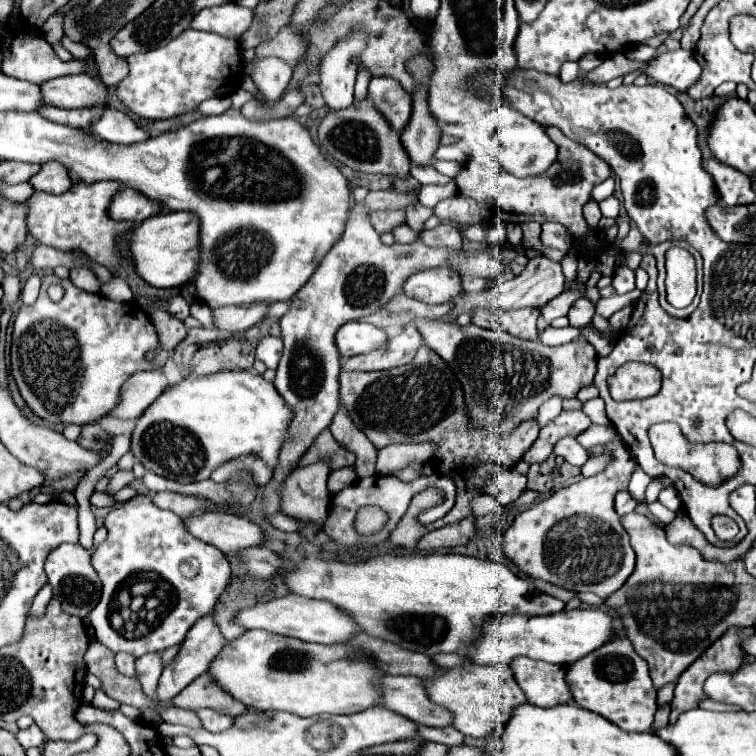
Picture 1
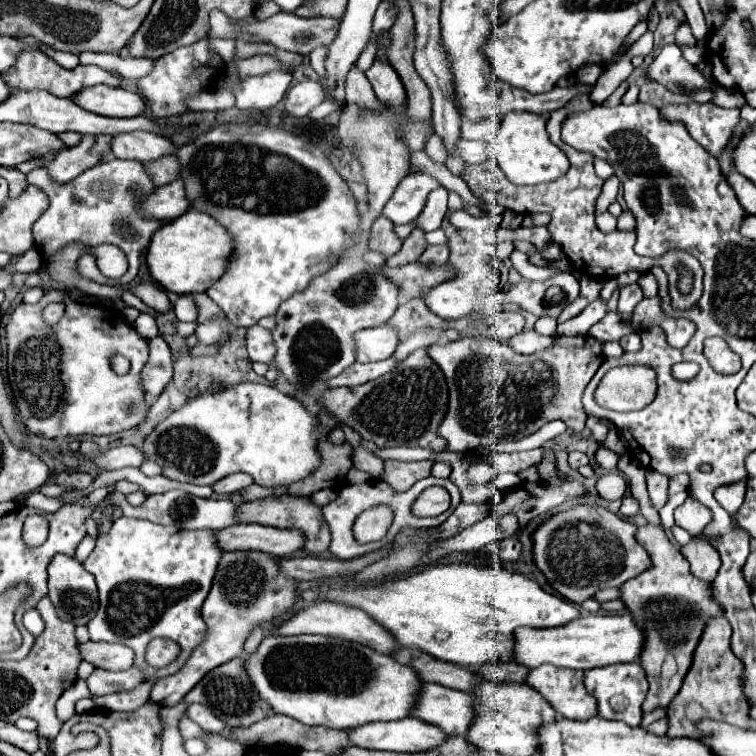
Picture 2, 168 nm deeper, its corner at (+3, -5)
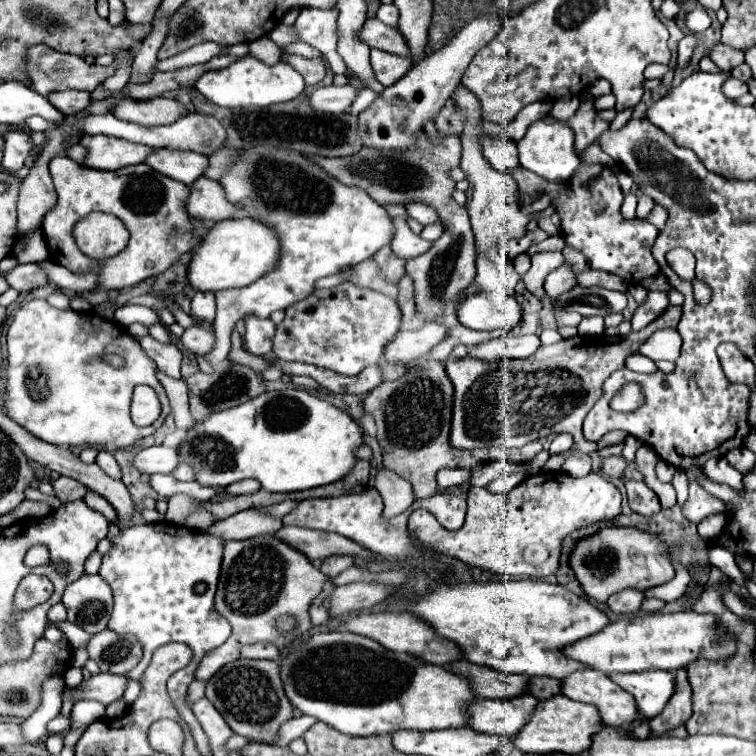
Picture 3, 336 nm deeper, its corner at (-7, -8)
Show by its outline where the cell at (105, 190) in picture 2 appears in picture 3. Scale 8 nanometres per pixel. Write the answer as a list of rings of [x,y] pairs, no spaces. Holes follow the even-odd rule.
[[[69,157],[51,159],[51,177],[57,191],[57,205],[43,219],[43,235],[49,247],[49,259],[67,267],[73,273],[83,273],[93,267],[93,259],[87,257],[75,243],[73,225],[87,217],[91,211],[103,211],[119,217],[131,233],[129,245],[115,257],[107,259],[99,267],[99,287],[103,289],[123,289],[133,287],[141,281],[167,271],[177,259],[195,249],[193,223],[185,209],[185,199],[189,197],[189,187],[169,179],[149,165],[127,165],[117,171],[95,171],[83,167]]]

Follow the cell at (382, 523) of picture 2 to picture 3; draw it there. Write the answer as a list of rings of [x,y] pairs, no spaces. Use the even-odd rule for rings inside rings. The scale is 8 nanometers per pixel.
[[[379,469],[377,471],[375,489],[383,497],[383,503],[385,503],[383,515],[385,517],[395,517],[395,515],[403,513],[415,501],[411,483],[405,481],[405,479],[401,479],[393,471],[387,471],[387,469]]]

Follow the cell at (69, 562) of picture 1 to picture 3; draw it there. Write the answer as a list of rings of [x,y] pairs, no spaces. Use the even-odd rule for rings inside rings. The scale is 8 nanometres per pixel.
[[[83,575],[65,589],[63,605],[67,609],[67,621],[95,635],[107,629],[113,593],[101,575]]]

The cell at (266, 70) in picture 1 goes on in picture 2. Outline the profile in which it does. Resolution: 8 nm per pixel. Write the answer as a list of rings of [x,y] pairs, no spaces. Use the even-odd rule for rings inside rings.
[[[269,72],[245,78],[235,92],[235,106],[239,110],[269,110],[285,96],[289,84],[289,72]]]

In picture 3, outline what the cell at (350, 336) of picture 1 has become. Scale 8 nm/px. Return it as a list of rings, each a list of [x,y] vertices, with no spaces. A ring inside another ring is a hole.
[[[425,323],[415,331],[399,331],[395,339],[385,349],[387,363],[407,365],[409,361],[425,357],[435,345],[439,345],[447,335],[447,327],[443,323]]]

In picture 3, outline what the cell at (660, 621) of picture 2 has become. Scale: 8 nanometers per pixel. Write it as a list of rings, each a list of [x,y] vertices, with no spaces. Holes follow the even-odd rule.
[[[677,671],[677,689],[675,695],[669,699],[667,707],[649,721],[651,735],[663,735],[679,725],[685,725],[685,721],[691,717],[691,687],[687,681],[687,673]]]

